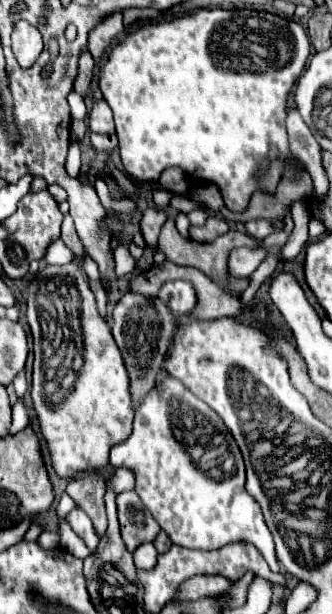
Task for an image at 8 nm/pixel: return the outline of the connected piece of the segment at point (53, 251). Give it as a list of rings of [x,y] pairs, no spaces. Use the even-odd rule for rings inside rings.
[[[59,239],[59,243],[57,245],[51,245],[51,249],[47,251],[45,261],[51,263],[51,265],[69,265],[72,261],[75,263],[77,259],[71,253],[71,249],[67,249],[67,245],[63,245],[61,239]]]

